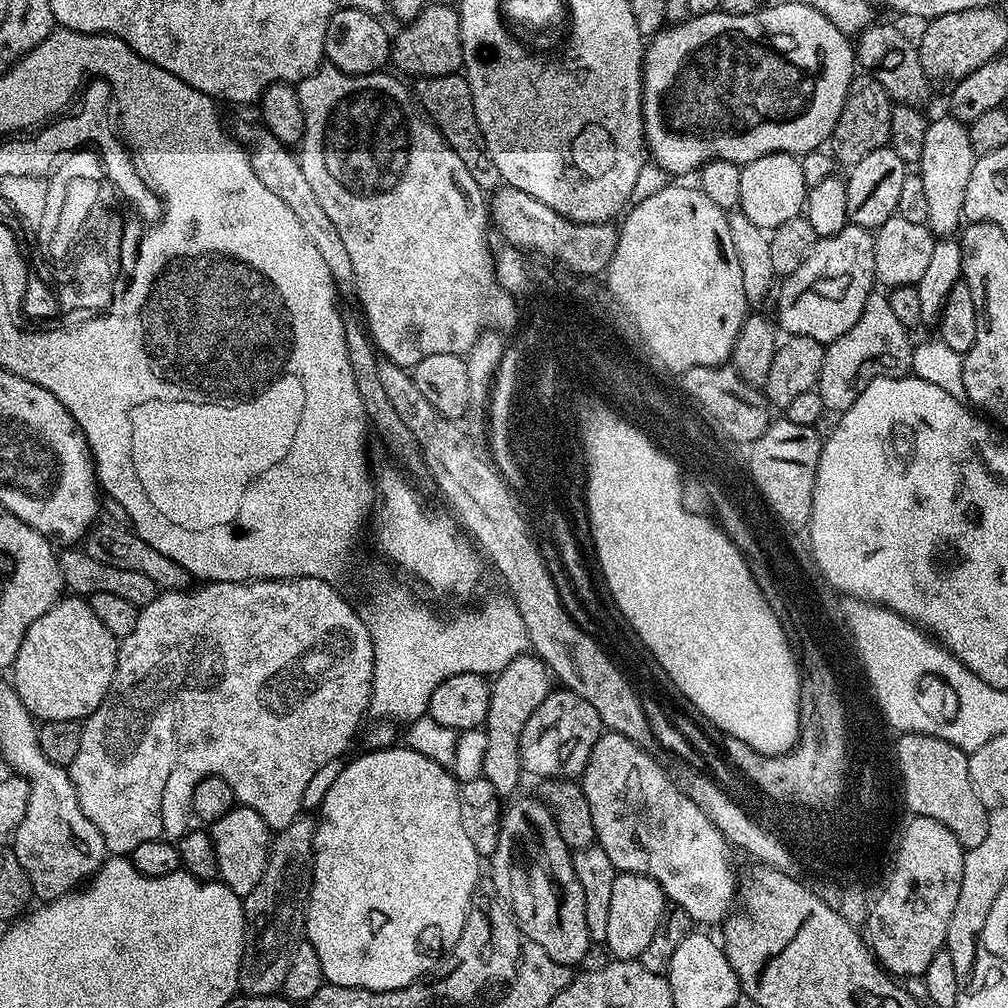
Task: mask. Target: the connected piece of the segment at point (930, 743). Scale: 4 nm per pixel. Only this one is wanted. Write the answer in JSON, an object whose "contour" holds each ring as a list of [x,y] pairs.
{"contour":[[[905,732],[895,738],[896,760],[904,767],[908,784],[920,782],[922,784],[920,792],[922,794],[930,792],[930,796],[938,796],[938,790],[942,790],[940,806],[930,808],[932,818],[942,822],[946,830],[950,830],[950,834],[961,836],[965,849],[978,846],[986,838],[990,812],[980,801],[970,782],[969,753],[942,738],[927,736],[924,732]]]}

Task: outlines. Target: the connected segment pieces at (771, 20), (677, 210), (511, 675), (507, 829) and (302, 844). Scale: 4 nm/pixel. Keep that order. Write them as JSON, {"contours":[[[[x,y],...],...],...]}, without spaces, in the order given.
{"contours":[[[[804,2],[804,4],[776,4],[773,8],[768,6],[761,7],[760,11],[754,14],[726,14],[719,10],[713,10],[713,12],[704,12],[701,16],[695,16],[695,14],[689,15],[687,18],[673,23],[671,26],[665,26],[651,37],[647,41],[644,49],[644,85],[642,86],[642,114],[644,115],[644,142],[647,151],[650,153],[651,159],[655,161],[658,167],[665,170],[666,173],[671,174],[676,178],[684,178],[687,172],[695,173],[697,170],[704,167],[705,164],[709,164],[711,160],[725,160],[731,164],[739,164],[741,166],[749,164],[754,158],[762,158],[766,154],[771,152],[790,152],[793,154],[805,154],[812,152],[821,147],[824,140],[827,141],[831,137],[834,126],[838,122],[838,114],[842,114],[842,106],[846,102],[848,97],[848,91],[852,85],[852,77],[857,75],[858,61],[856,53],[854,51],[854,44],[849,37],[842,34],[842,30],[838,30],[838,26],[834,26],[834,22],[830,22],[830,18],[826,18],[818,10],[814,10],[814,6],[810,2]]],[[[668,182],[664,188],[659,190],[658,194],[651,195],[644,202],[632,204],[627,209],[626,215],[623,217],[624,225],[619,225],[618,246],[614,250],[614,261],[612,264],[611,281],[612,288],[615,289],[616,295],[624,300],[624,305],[632,309],[633,315],[637,315],[640,320],[640,327],[644,330],[644,334],[648,336],[649,343],[659,353],[657,362],[660,363],[669,373],[683,374],[686,370],[690,370],[694,366],[720,366],[731,357],[732,347],[740,333],[740,327],[744,324],[744,317],[749,315],[748,301],[750,295],[743,289],[742,269],[738,264],[737,255],[734,254],[733,240],[730,238],[730,226],[728,225],[728,212],[723,208],[714,206],[714,202],[710,202],[710,198],[706,198],[706,194],[699,188],[692,188],[688,182]]],[[[525,654],[518,657],[510,666],[506,666],[497,672],[491,681],[490,710],[488,719],[483,725],[484,732],[484,770],[482,776],[487,779],[494,790],[499,794],[512,792],[516,783],[522,777],[520,767],[520,739],[522,738],[522,726],[526,726],[526,718],[542,706],[547,698],[550,685],[550,671],[547,665],[535,655]]],[[[539,798],[516,800],[503,809],[497,836],[497,848],[490,857],[495,895],[504,901],[516,925],[554,962],[576,966],[590,949],[586,902],[574,874],[572,852],[558,834],[552,809]]],[[[307,814],[297,816],[290,826],[275,833],[270,840],[262,879],[248,896],[243,897],[244,957],[240,963],[239,987],[243,995],[274,996],[284,987],[292,949],[305,935],[308,892],[312,888],[312,840],[315,836],[316,820]]]]}

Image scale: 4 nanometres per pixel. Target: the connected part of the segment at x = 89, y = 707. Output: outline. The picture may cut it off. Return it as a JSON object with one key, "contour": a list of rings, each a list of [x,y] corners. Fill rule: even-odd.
{"contour":[[[65,595],[56,604],[26,630],[26,638],[22,638],[22,646],[18,650],[18,658],[10,669],[10,683],[16,689],[18,698],[31,712],[37,721],[74,720],[83,721],[92,715],[92,711],[106,698],[112,685],[116,669],[116,653],[118,641],[89,606],[87,599]]]}

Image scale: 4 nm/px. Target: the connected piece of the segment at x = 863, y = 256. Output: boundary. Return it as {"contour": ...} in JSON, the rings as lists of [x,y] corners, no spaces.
{"contour":[[[848,223],[845,228],[838,230],[833,236],[821,236],[817,239],[814,250],[806,254],[806,262],[794,270],[794,274],[783,277],[780,288],[780,297],[776,300],[775,319],[781,333],[788,336],[805,336],[814,338],[818,343],[825,346],[833,344],[854,322],[858,322],[862,315],[862,306],[866,306],[866,298],[874,290],[877,283],[876,271],[874,270],[874,242],[875,235],[869,229]]]}

